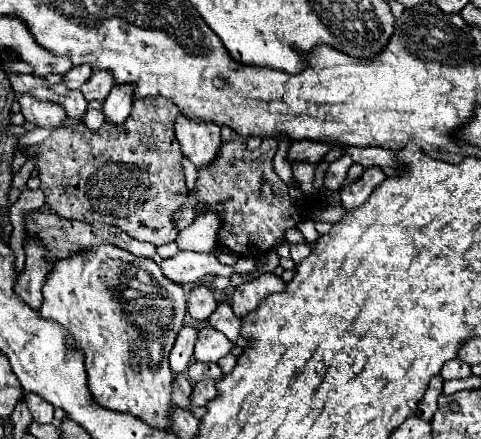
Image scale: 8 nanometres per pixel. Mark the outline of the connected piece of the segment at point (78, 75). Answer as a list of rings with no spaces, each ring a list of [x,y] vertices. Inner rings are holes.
[[[88,64],[74,66],[68,74],[64,74],[62,84],[64,84],[66,88],[70,88],[70,90],[76,90],[76,88],[80,88],[80,86],[90,78],[90,74],[92,74],[92,70],[90,70]]]

